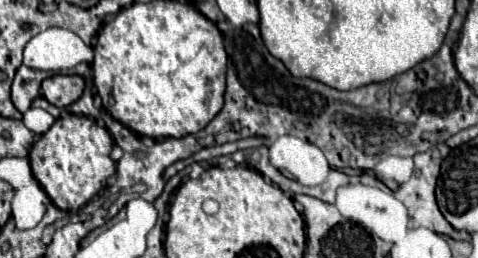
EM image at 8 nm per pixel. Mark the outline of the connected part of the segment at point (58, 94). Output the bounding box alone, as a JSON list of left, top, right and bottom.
[42,76,84,108]

